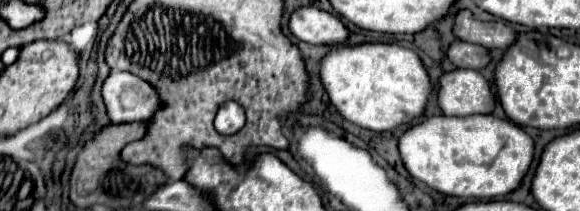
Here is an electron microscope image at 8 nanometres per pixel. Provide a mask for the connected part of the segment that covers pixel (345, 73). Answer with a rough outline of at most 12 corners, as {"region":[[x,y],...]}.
{"region":[[337,44],[319,78],[373,132],[419,116],[433,88],[399,44]]}

